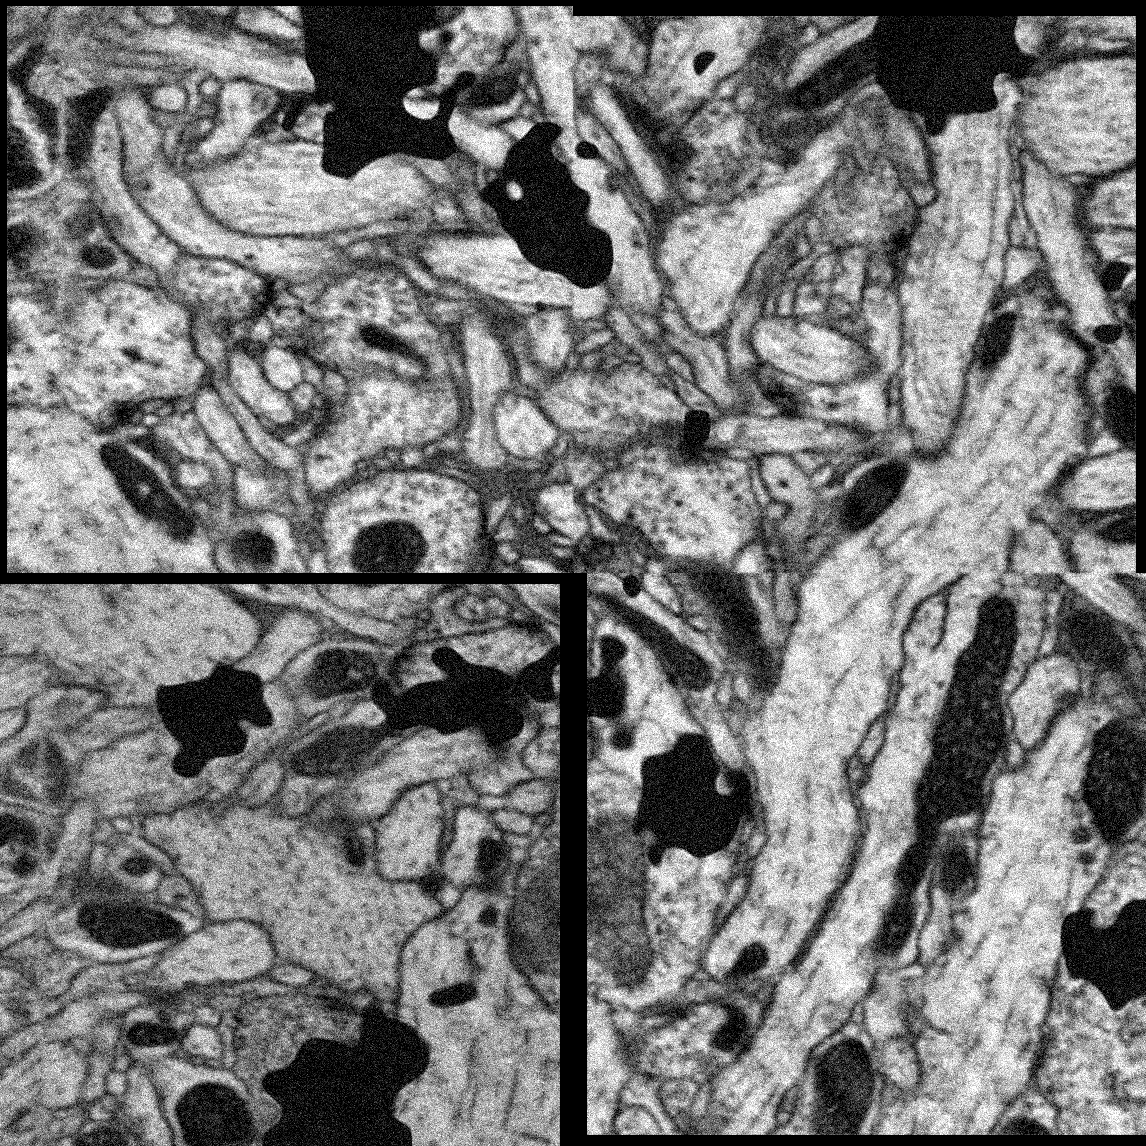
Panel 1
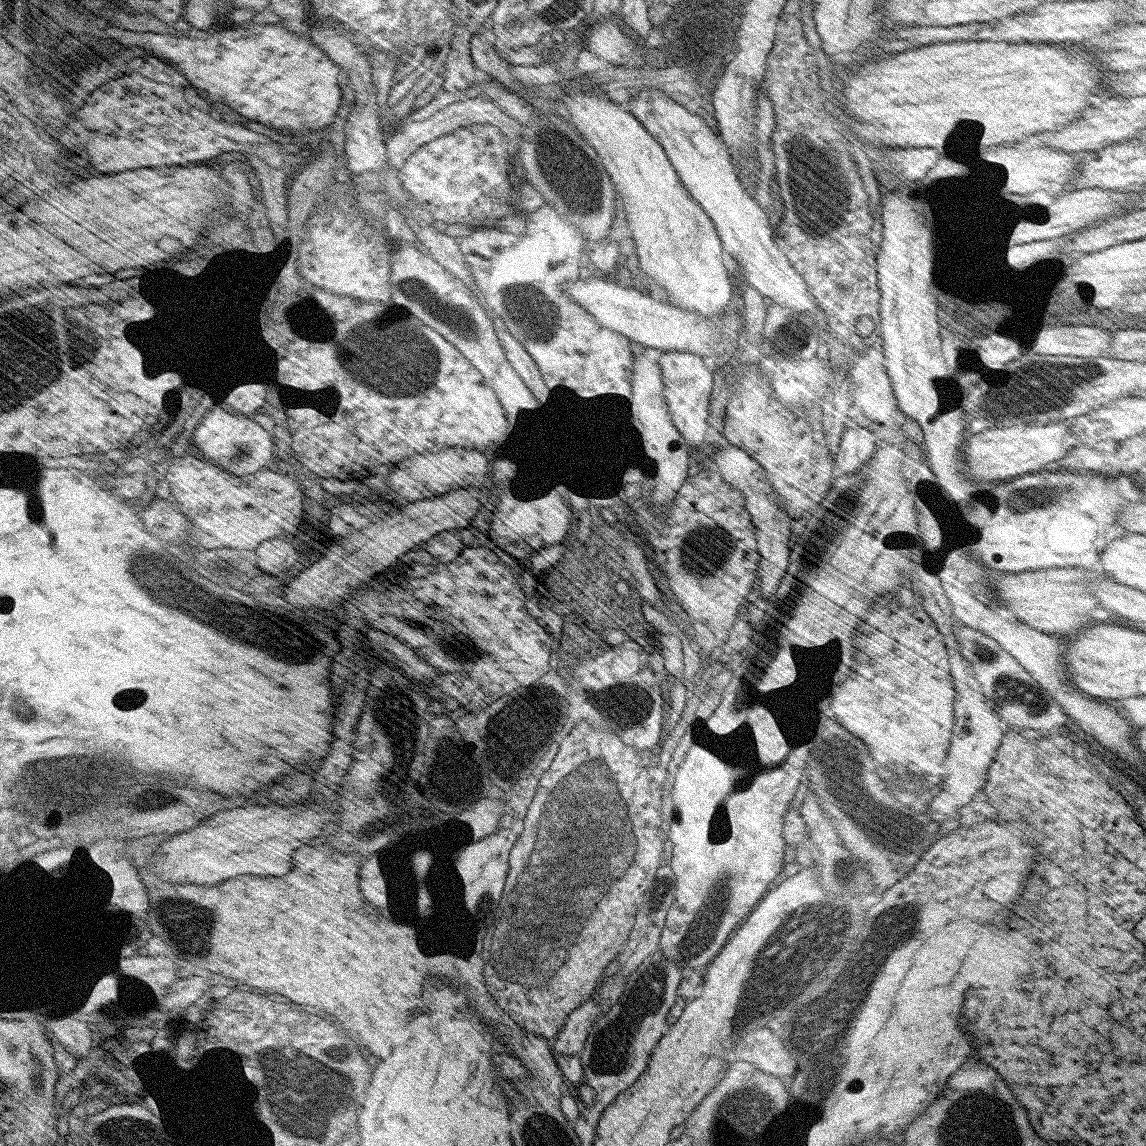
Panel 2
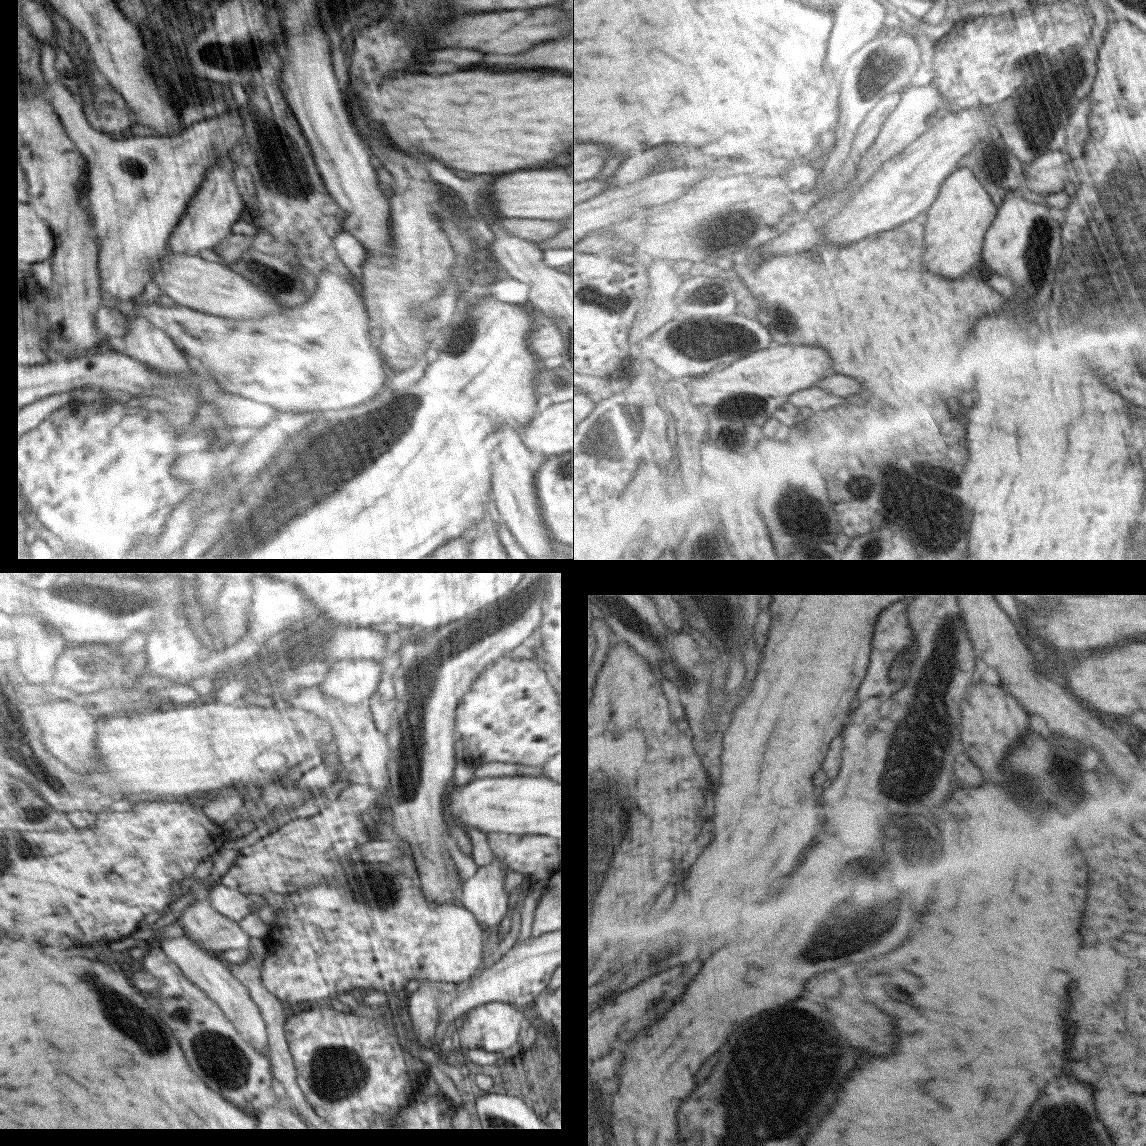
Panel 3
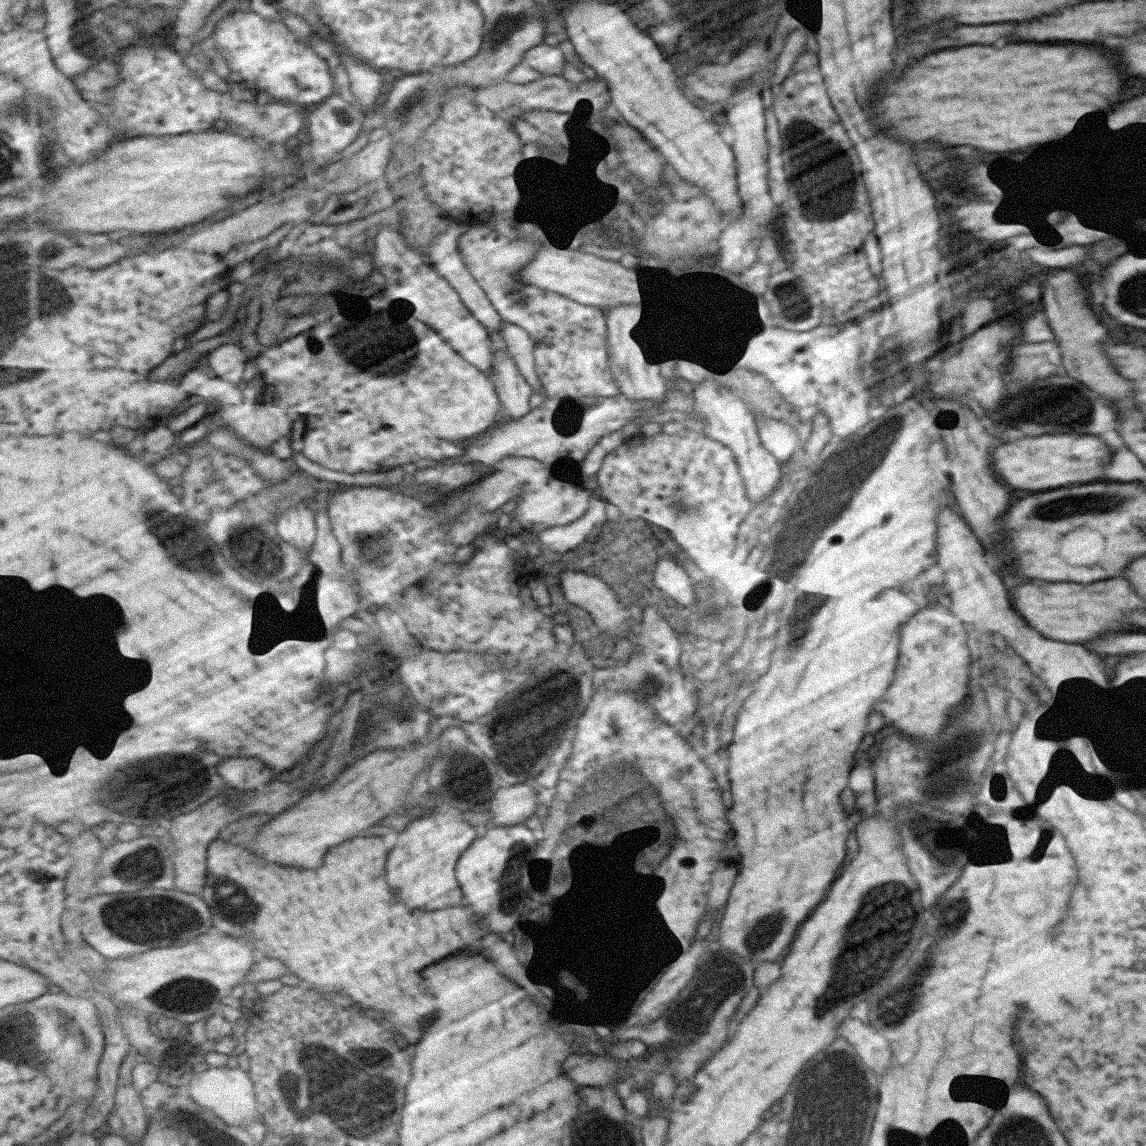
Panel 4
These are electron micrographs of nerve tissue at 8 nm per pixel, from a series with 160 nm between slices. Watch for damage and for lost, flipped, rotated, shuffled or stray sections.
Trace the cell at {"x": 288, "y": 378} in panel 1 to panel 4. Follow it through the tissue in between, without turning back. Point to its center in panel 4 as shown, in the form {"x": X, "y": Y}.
{"x": 229, "y": 362}

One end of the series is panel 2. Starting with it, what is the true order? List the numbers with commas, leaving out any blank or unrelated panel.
2, 4, 3, 1

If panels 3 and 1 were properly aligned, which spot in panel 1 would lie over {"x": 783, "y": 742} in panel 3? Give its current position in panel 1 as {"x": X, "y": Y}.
{"x": 802, "y": 736}

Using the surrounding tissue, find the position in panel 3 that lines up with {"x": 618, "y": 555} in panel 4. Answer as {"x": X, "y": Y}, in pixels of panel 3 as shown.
{"x": 524, "y": 1074}

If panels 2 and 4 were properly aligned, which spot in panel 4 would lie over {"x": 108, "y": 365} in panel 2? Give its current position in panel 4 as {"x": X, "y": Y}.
{"x": 75, "y": 323}

